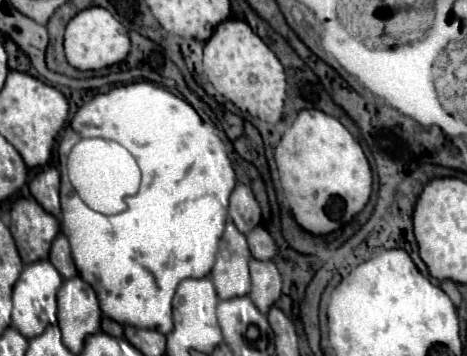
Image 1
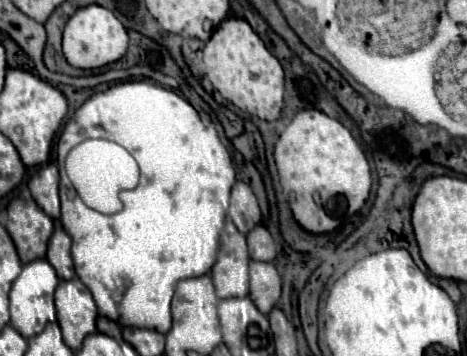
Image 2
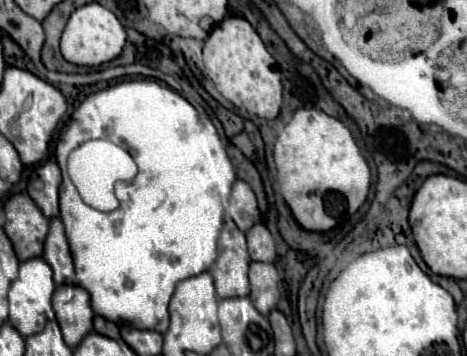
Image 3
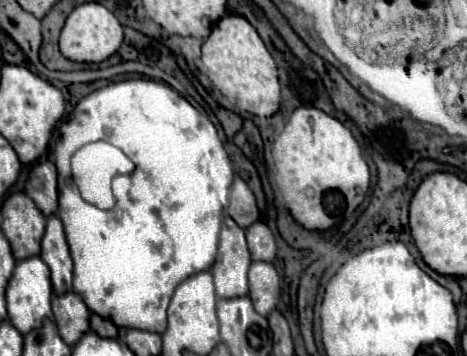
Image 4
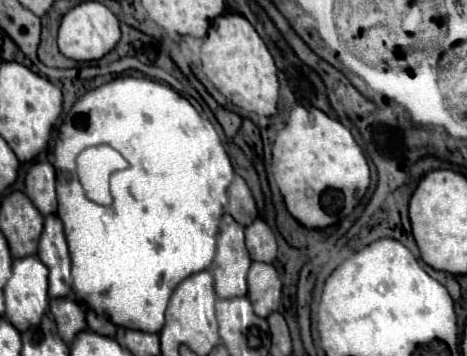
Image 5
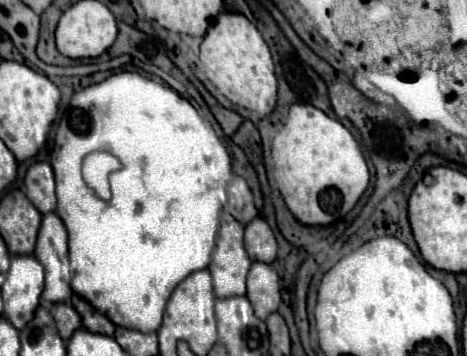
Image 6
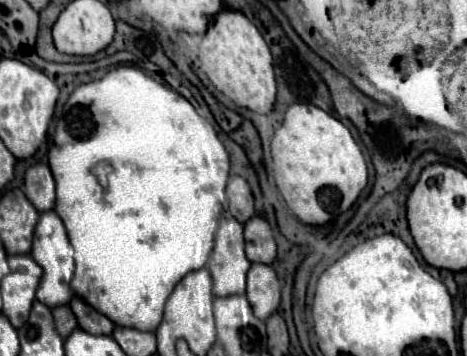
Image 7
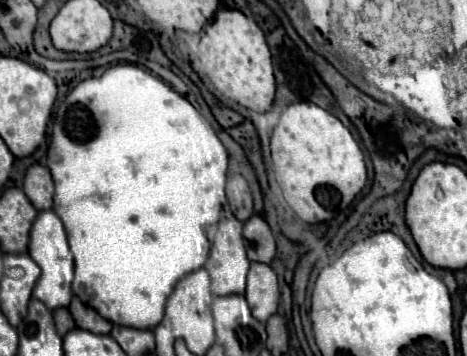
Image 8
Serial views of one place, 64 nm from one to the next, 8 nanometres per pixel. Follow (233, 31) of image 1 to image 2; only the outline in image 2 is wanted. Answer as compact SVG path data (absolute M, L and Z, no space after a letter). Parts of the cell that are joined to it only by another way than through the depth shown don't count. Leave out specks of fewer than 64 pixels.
M231 7L228 8L228 16L226 16L226 19L224 18L224 22L218 24L212 38L206 42L204 70L206 70L206 76L212 82L212 86L226 100L230 100L236 108L246 110L246 112L258 116L260 120L278 120L280 118L280 110L282 110L282 104L284 104L284 70L282 70L280 62L266 50L264 42L250 28L250 24L234 15L233 12L231 13Z

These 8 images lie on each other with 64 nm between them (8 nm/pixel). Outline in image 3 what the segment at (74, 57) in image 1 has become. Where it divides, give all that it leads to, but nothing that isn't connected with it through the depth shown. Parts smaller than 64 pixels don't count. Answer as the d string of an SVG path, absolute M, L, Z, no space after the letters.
M92 2L86 6L80 6L72 12L60 42L62 56L76 64L76 66L100 66L104 62L110 62L122 54L122 48L126 44L126 32L120 24L120 20L104 6Z

